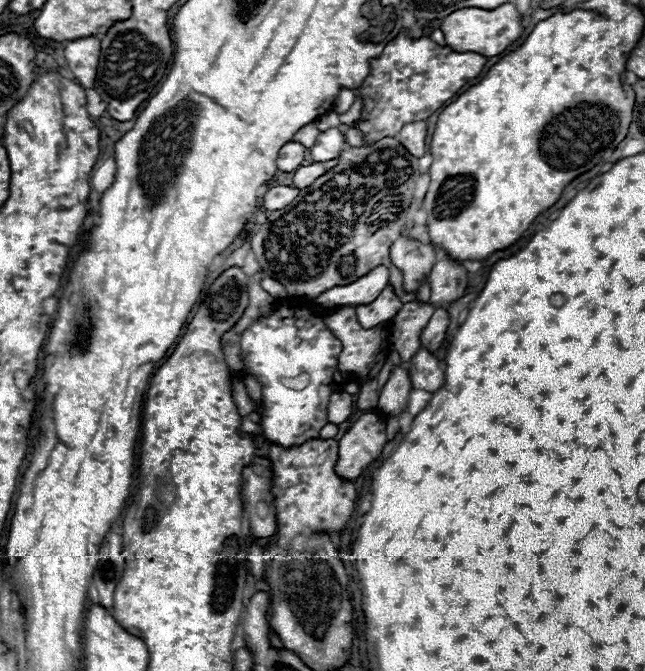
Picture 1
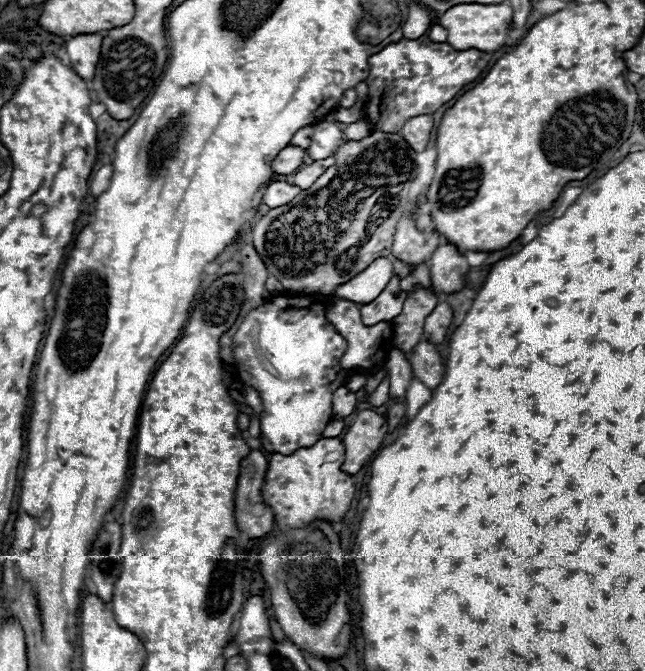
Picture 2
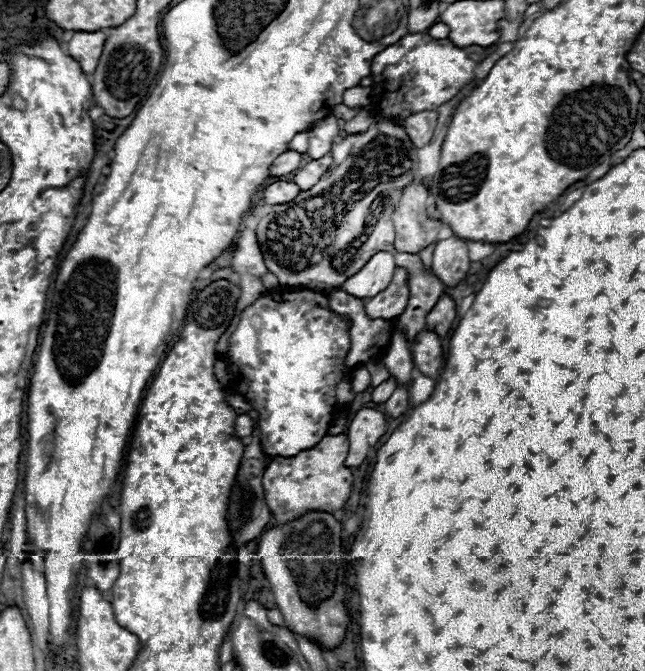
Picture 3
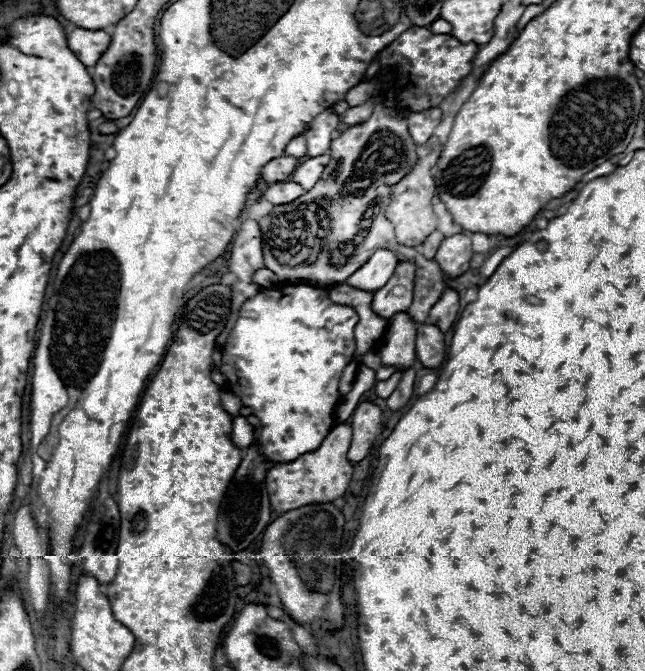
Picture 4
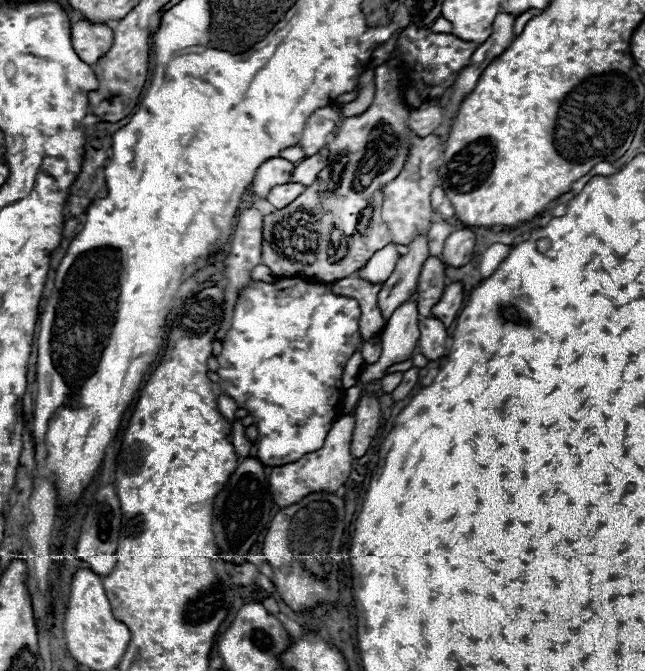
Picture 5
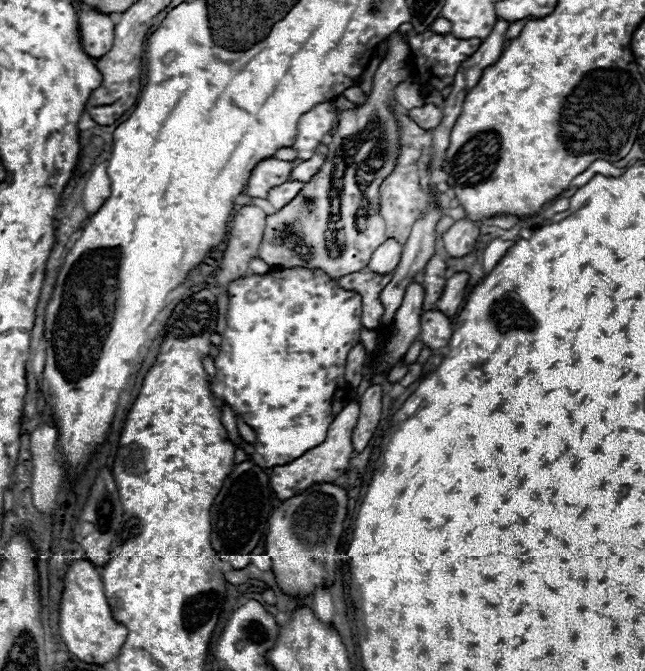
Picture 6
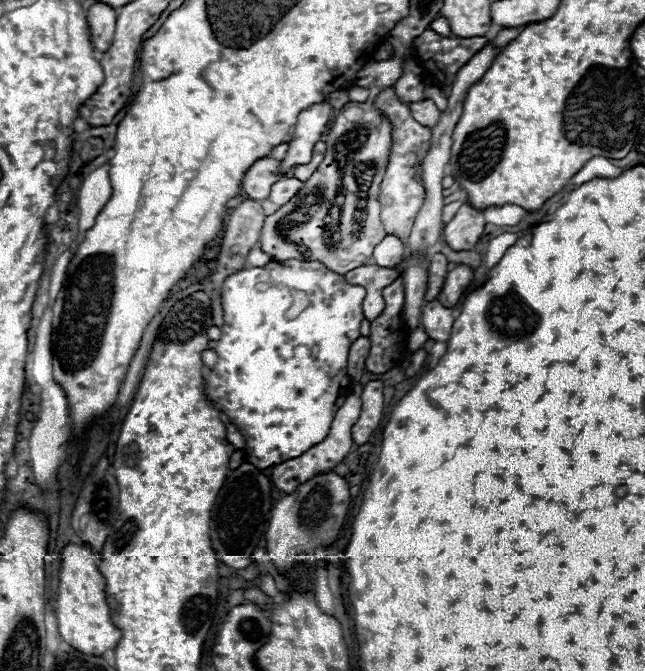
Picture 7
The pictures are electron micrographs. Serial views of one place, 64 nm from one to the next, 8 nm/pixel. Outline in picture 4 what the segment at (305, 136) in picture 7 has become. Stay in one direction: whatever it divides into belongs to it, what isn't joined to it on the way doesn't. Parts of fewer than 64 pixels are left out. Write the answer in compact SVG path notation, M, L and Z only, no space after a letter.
M332 108L328 112L322 112L320 116L316 116L316 120L312 120L312 124L308 124L308 132L304 132L304 136L310 158L328 154L330 142L336 136L338 126L340 126L340 116Z

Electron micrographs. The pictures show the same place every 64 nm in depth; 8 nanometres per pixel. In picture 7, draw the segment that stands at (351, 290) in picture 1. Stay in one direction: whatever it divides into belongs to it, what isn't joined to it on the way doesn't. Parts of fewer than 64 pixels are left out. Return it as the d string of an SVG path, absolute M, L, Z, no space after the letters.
M386 236L372 254L372 262L380 268L396 268L404 258L404 242L396 236Z

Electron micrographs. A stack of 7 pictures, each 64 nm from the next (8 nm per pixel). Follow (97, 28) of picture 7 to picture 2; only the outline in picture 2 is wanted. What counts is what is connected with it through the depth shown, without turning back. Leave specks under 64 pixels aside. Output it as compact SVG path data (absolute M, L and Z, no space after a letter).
M80 34L66 42L66 54L70 58L70 66L84 82L90 82L96 72L100 46L102 46L100 34Z

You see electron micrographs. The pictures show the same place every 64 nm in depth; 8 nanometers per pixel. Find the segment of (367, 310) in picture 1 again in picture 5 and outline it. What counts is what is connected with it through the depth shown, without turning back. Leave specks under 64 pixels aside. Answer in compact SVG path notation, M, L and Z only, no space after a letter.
M420 236L412 244L408 244L408 248L410 252L400 256L396 270L378 292L378 308L384 320L388 320L396 308L400 308L406 300L412 298L422 262L428 258L428 238Z

